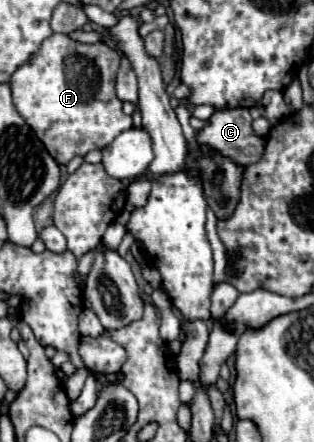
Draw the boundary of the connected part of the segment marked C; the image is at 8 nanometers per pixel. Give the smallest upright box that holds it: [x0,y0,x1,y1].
[197,109,265,165]

